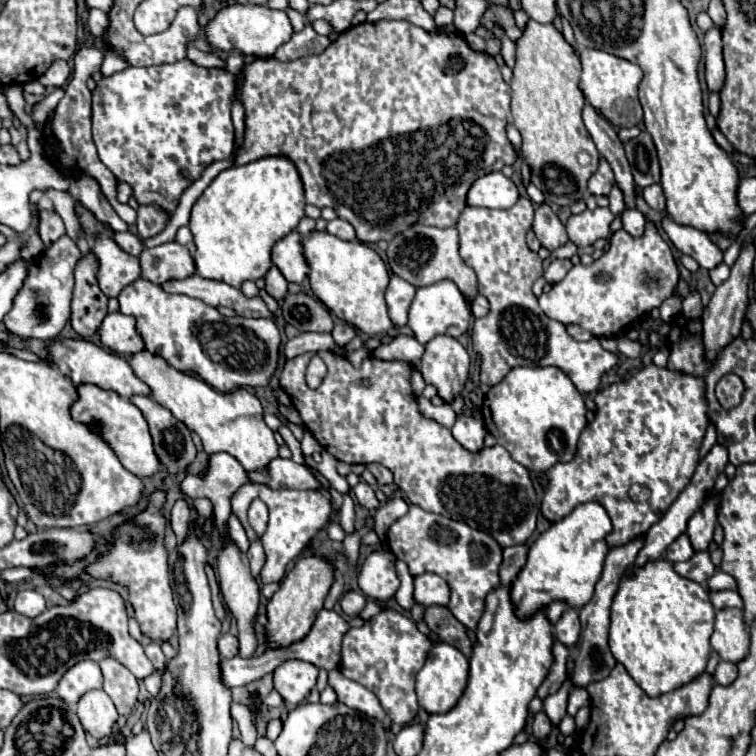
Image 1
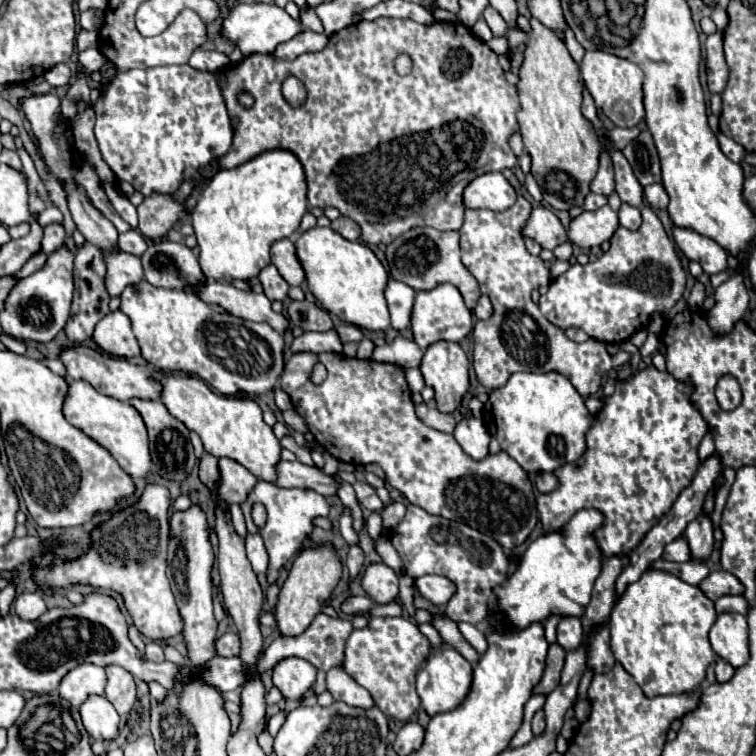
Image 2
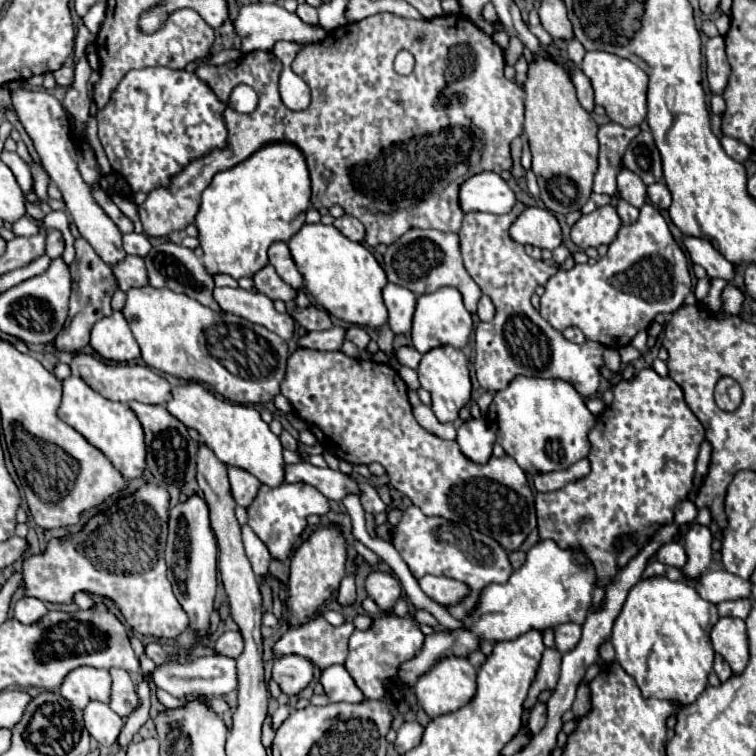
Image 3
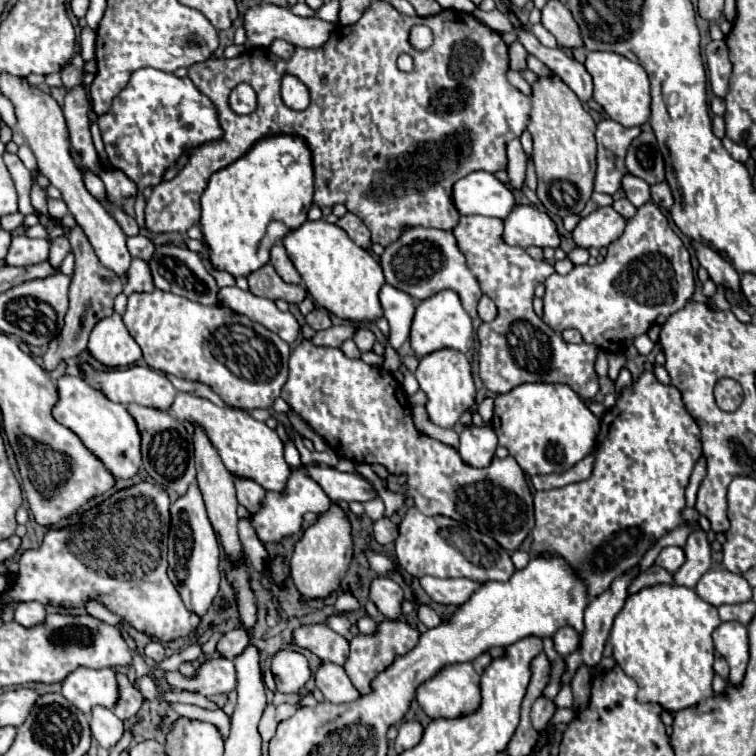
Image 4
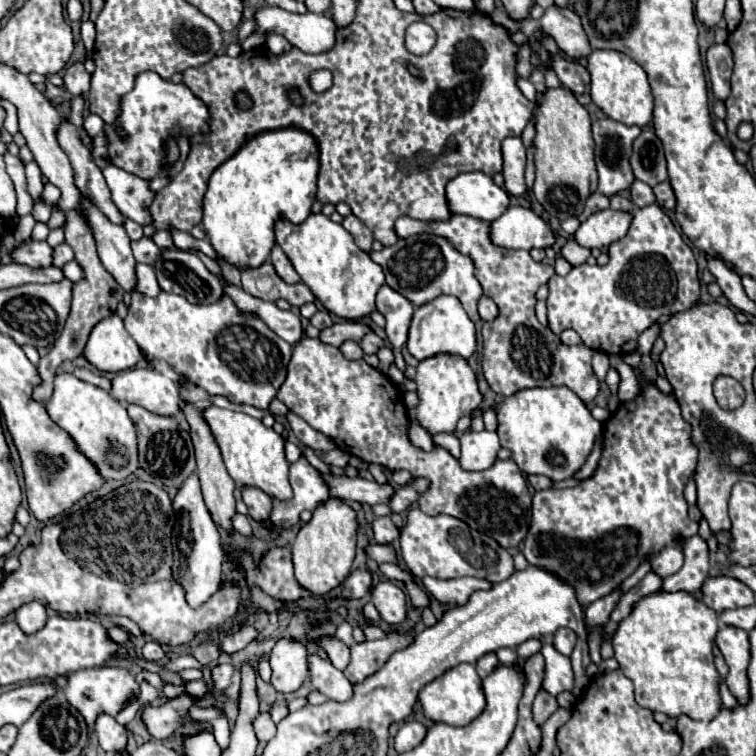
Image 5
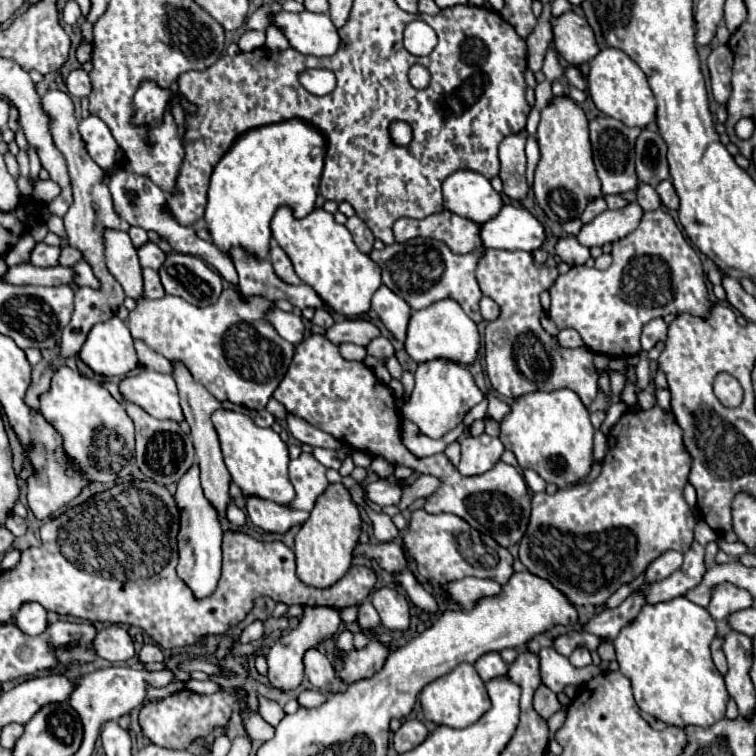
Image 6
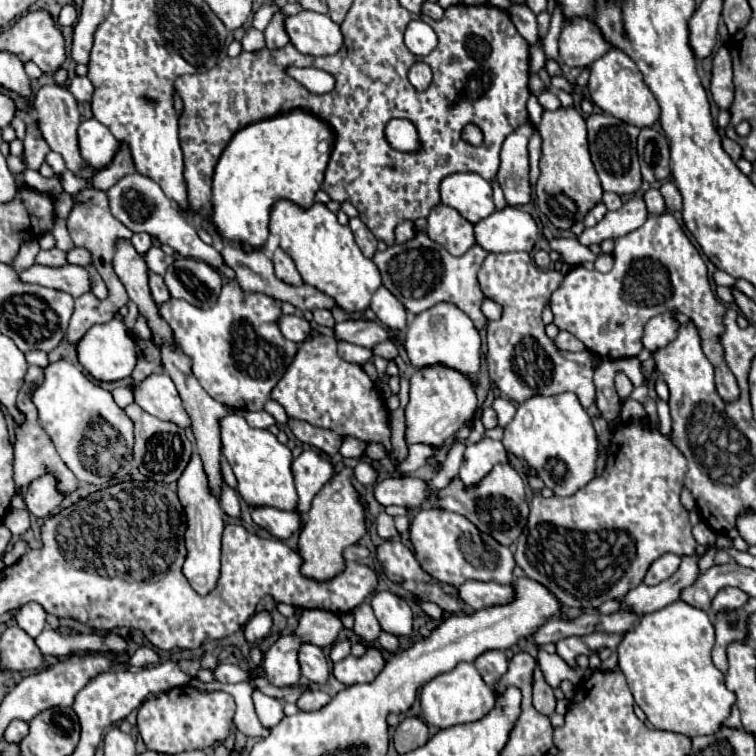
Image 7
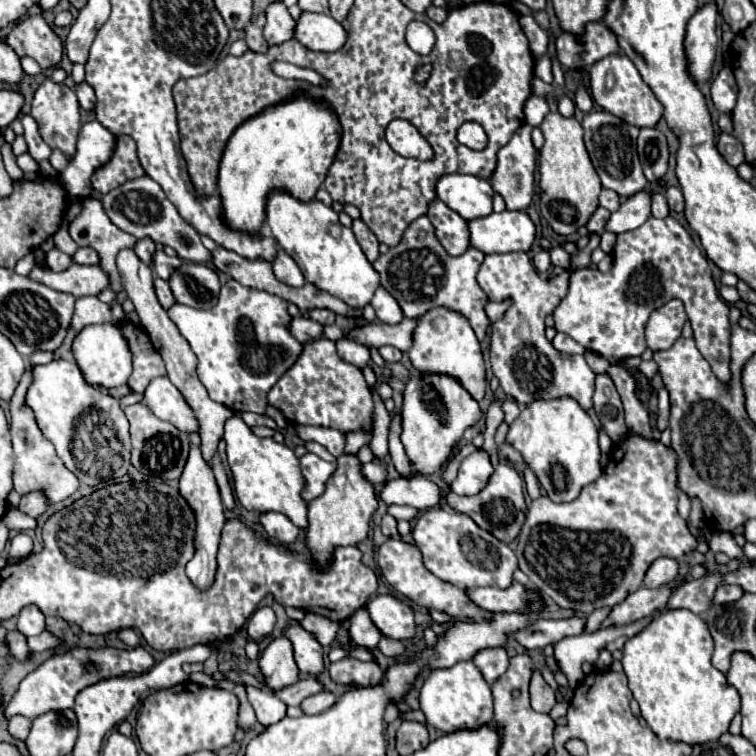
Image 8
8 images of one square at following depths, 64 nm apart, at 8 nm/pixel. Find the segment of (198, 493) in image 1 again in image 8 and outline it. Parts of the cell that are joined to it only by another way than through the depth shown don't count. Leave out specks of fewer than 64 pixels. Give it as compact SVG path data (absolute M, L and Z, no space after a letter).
M278 512L262 514L260 516L260 524L268 532L268 536L280 540L280 544L292 544L292 542L296 542L298 532L300 532L284 514L278 514Z

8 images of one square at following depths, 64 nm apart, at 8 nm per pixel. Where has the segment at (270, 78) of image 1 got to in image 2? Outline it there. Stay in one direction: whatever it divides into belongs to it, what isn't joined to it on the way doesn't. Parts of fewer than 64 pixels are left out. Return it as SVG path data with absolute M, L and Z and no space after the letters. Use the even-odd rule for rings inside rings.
M386 16L360 20L358 24L334 32L324 50L308 52L292 62L280 60L274 54L244 56L240 62L224 68L220 74L220 90L224 92L224 102L232 120L232 148L228 150L228 156L220 156L220 160L200 168L192 180L184 180L176 190L176 196L152 194L144 198L138 206L138 230L146 238L164 238L180 220L184 220L186 200L194 186L208 182L218 170L236 168L270 148L292 150L302 162L308 178L310 206L334 206L342 216L356 220L360 224L360 238L367 245L390 244L396 236L414 226L460 230L464 218L462 192L468 182L480 174L502 172L504 168L514 168L518 164L518 158L508 146L510 136L518 132L516 112L520 110L520 100L516 86L504 78L498 54L460 22L458 26L456 22L434 22L424 26L414 20ZM402 52L414 62L408 76L398 76L394 70L394 58ZM288 74L300 78L308 90L306 102L298 108L292 108L280 90L280 84ZM244 90L254 96L252 108L242 108L236 100ZM436 150L440 150L440 156L454 152L452 158L460 158L472 172L436 172Z

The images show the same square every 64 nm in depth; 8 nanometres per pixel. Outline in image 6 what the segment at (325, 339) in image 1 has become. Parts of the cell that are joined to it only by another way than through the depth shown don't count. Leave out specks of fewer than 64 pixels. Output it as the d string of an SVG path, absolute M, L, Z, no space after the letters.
M344 320L334 324L332 328L328 328L326 336L334 342L334 344L342 344L342 342L350 342L350 344L358 344L358 346L368 346L368 342L376 336L380 336L380 330L374 322L370 320Z

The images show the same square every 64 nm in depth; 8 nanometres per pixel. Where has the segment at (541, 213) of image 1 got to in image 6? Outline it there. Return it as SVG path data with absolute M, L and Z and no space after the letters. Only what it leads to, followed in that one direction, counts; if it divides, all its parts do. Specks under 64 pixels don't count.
M504 204L504 208L480 226L480 238L486 248L532 252L546 240L542 224L524 208Z

